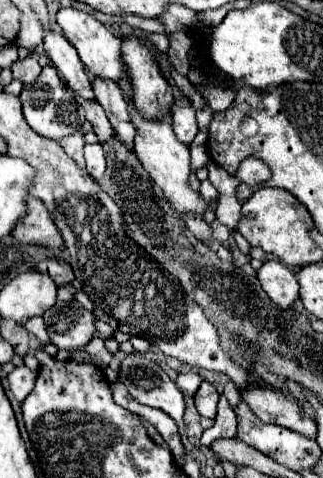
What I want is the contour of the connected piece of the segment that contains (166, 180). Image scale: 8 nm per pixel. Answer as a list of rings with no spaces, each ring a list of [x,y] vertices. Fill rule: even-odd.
[[[123,63],[123,79],[119,79],[117,83],[123,91],[123,95],[127,97],[129,103],[129,111],[131,111],[131,121],[135,123],[135,155],[141,161],[141,165],[145,167],[145,171],[153,177],[153,181],[163,189],[167,201],[173,205],[173,209],[177,211],[177,215],[183,219],[189,213],[195,213],[197,217],[203,217],[203,197],[195,191],[191,191],[191,187],[187,185],[187,177],[189,177],[189,149],[187,145],[179,143],[173,135],[171,129],[171,111],[167,111],[167,115],[163,115],[163,119],[159,119],[159,123],[151,123],[151,119],[143,119],[143,115],[139,115],[139,111],[135,111],[135,105],[131,103],[131,85],[127,83],[127,65]]]

